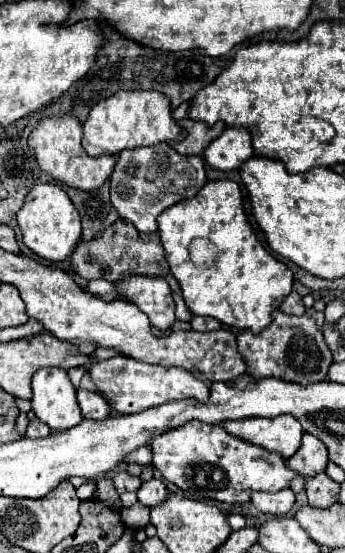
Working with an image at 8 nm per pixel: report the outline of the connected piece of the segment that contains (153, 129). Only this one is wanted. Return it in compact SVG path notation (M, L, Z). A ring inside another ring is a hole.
M120 91L112 95L110 99L104 99L104 103L98 103L92 107L86 123L84 123L84 139L82 147L90 157L100 155L118 155L126 149L136 147L150 147L158 143L170 143L180 141L182 127L172 119L170 115L170 103L168 97L156 93L156 91Z

